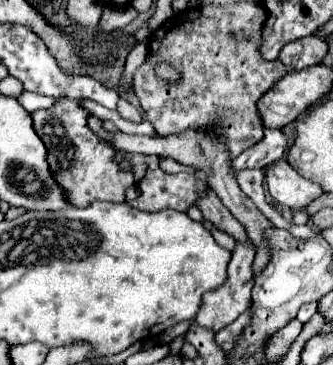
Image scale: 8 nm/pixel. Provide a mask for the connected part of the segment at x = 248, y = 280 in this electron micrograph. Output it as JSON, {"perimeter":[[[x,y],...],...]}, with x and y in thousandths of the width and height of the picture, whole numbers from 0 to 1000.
{"perimeter":[[[709,666],[709,682],[697,693],[697,715],[685,726],[685,764],[673,781],[661,781],[649,797],[613,803],[601,852],[589,863],[589,885],[601,896],[631,896],[637,907],[661,907],[667,896],[691,890],[715,863],[727,863],[751,841],[751,797],[763,781],[763,753],[757,753],[757,715],[763,715],[763,682],[733,666]]]}

